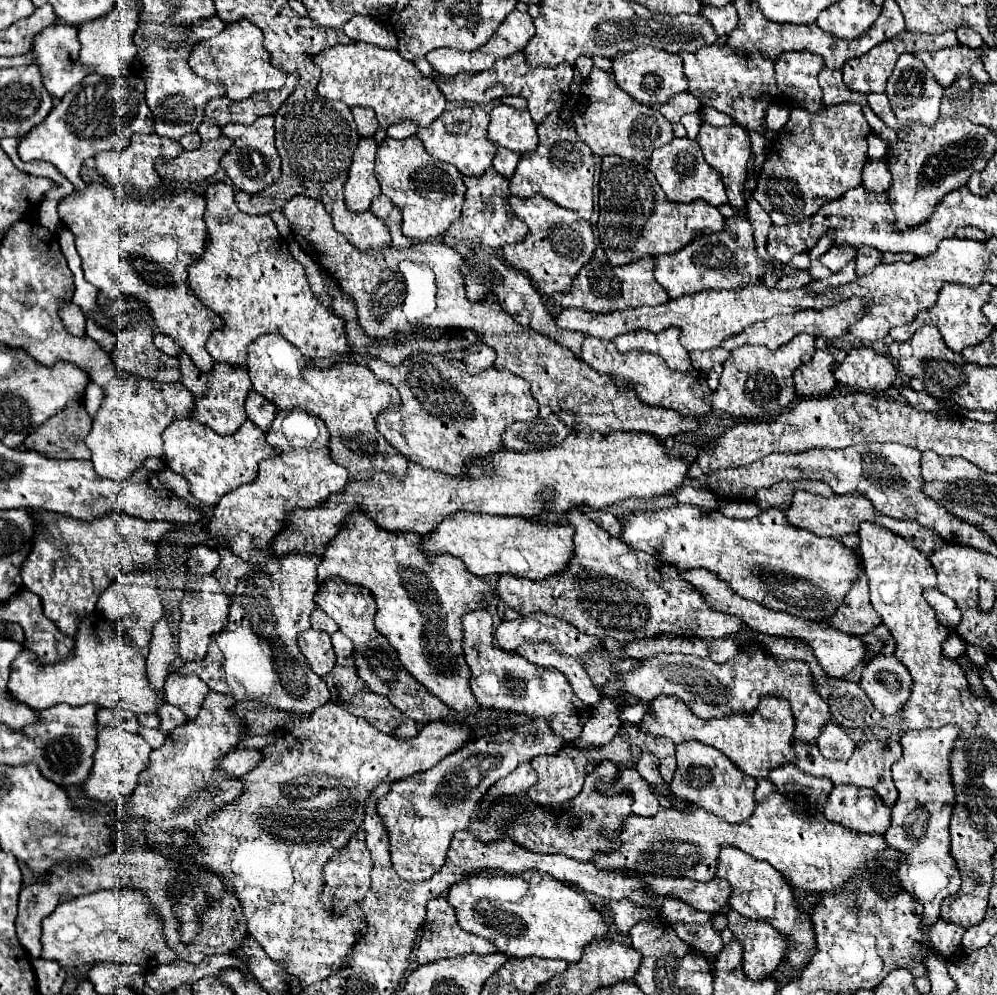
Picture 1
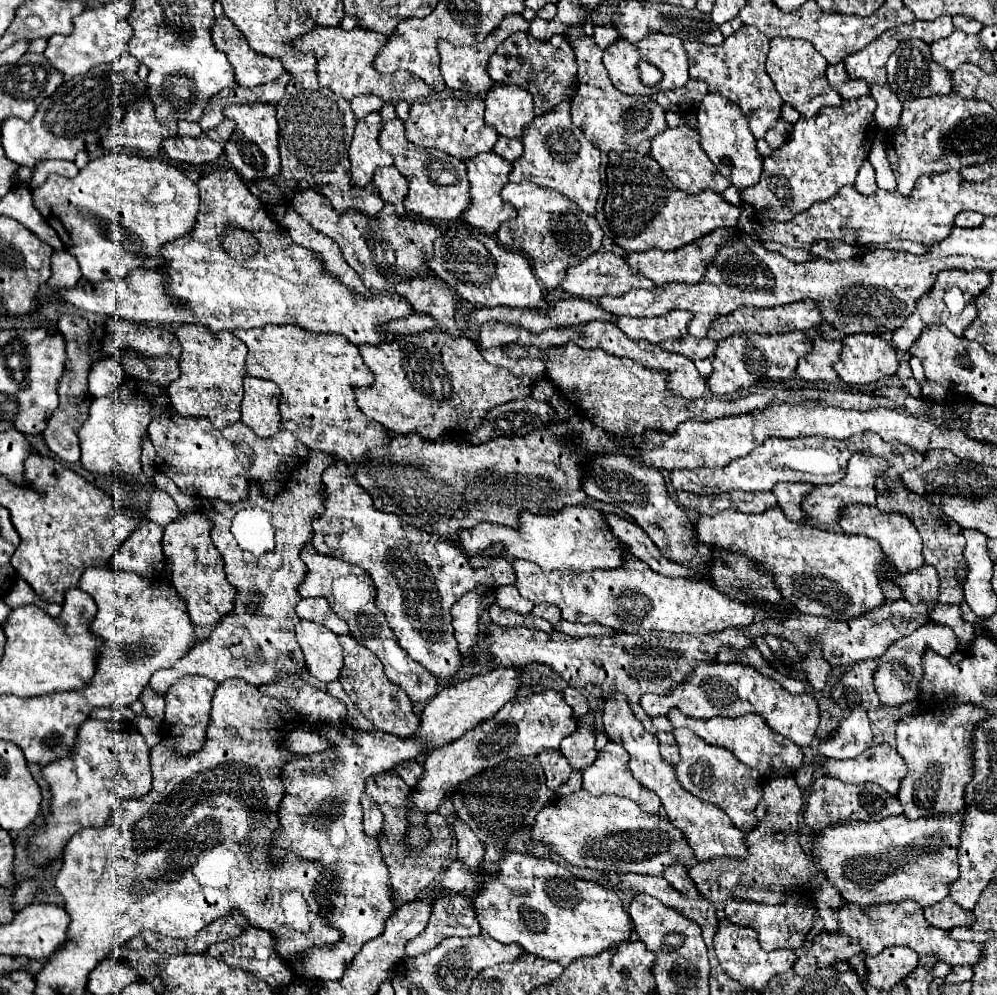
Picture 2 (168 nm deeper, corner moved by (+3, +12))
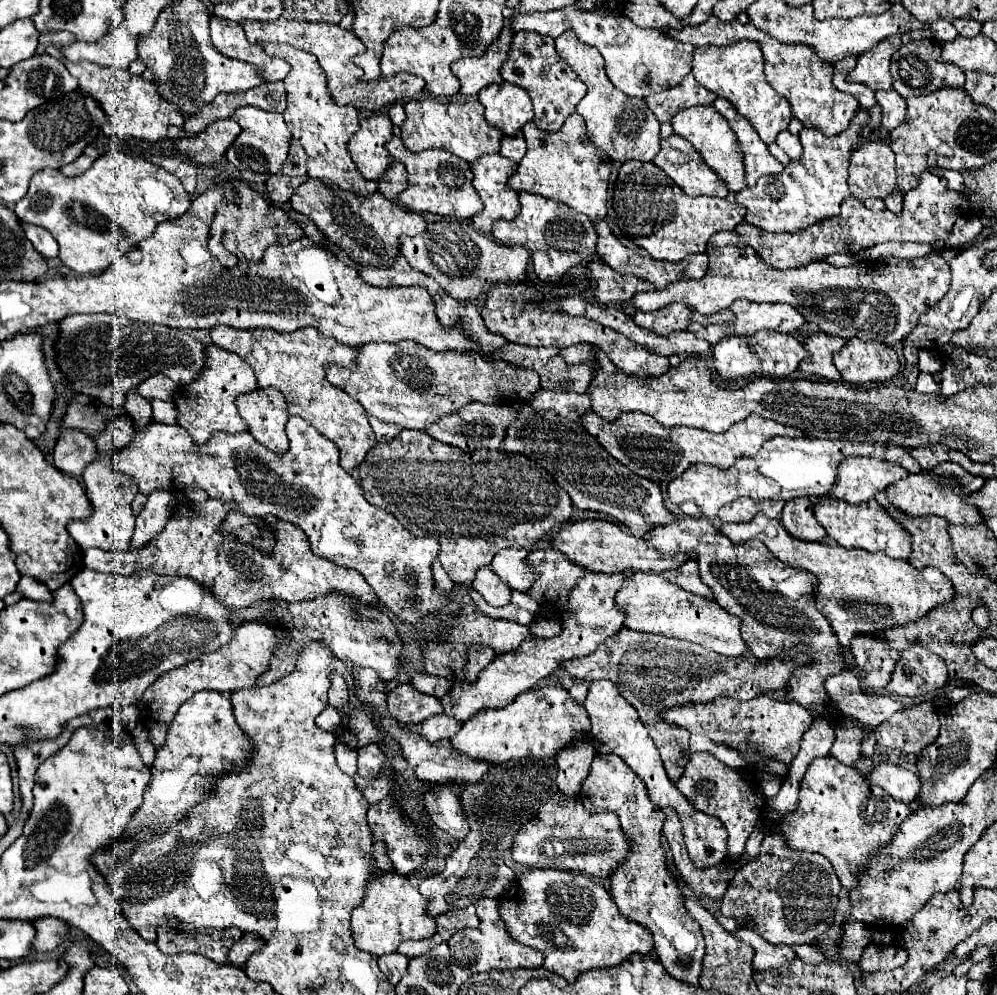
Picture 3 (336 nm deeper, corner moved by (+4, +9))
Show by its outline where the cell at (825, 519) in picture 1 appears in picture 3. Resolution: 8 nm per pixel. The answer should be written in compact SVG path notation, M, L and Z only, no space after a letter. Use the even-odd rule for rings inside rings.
M848 458L844 460L844 472L840 472L838 484L834 484L828 494L850 504L862 504L904 476L908 476L908 470L900 464L878 462L872 458Z

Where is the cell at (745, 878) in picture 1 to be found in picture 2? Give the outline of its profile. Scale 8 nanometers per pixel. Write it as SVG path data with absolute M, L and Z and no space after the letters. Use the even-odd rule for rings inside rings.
M611 693L611 697L607 697L603 701L603 731L607 733L609 741L615 741L627 749L627 753L631 755L629 769L631 769L633 777L645 789L659 795L665 815L673 821L673 825L677 829L681 829L681 833L685 833L685 839L689 841L689 847L693 849L697 861L709 861L709 857L717 857L717 855L747 857L747 849L743 843L745 833L739 831L729 821L729 817L721 809L717 809L717 805L699 801L697 797L693 797L689 791L685 791L679 785L679 781L675 777L675 769L659 753L657 737L653 733L649 733L643 727L643 723L633 715L633 711L629 709L627 697L623 693Z

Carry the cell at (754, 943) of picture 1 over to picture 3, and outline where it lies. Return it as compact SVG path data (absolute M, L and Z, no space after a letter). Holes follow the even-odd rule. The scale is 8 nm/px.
M768 832L760 854L732 878L732 888L726 890L720 912L734 918L738 926L752 928L768 944L798 946L814 944L820 934L830 930L840 934L850 904L844 900L844 888L824 856L794 850L780 832Z

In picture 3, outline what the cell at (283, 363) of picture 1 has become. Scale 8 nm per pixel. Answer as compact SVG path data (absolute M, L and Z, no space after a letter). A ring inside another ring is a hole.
M218 324L210 332L212 342L228 352L236 352L246 360L258 380L258 386L276 386L288 402L288 414L300 416L312 424L324 438L340 448L340 464L344 470L356 468L366 454L376 446L376 436L368 422L364 408L352 400L346 392L332 386L326 380L326 368L332 364L356 370L358 350L336 342L334 338L322 336L316 328L300 328L296 332L276 330L236 330Z

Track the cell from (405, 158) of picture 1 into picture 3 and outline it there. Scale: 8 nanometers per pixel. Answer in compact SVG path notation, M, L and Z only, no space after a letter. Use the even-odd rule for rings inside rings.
M392 136L392 140L384 148L390 152L390 156L396 162L404 164L408 170L408 186L398 196L404 208L412 212L432 212L438 216L464 218L464 220L472 218L476 212L482 212L482 202L472 186L472 172L470 172L468 162L444 150L424 150L424 152L414 154L404 148L398 136Z

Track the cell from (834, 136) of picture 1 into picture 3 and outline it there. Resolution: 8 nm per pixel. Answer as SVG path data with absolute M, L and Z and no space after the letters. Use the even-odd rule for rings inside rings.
M858 108L848 128L836 136L826 136L818 128L804 126L798 134L804 148L802 158L790 160L778 176L764 176L756 182L756 186L736 192L736 202L748 210L744 220L768 232L798 232L810 224L838 216L842 200L852 196L846 182L848 160L852 156L852 148L860 142L860 132L866 128L868 120L870 112L866 108Z

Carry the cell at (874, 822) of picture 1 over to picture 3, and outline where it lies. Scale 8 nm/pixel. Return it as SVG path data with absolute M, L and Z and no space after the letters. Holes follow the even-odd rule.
M834 756L816 758L800 782L798 808L782 818L768 820L760 816L758 826L764 832L782 832L796 850L818 852L828 858L846 890L854 888L856 874L864 870L868 858L896 832L900 822L910 816L910 806L896 802L888 792L864 782L864 776L852 766L838 762Z

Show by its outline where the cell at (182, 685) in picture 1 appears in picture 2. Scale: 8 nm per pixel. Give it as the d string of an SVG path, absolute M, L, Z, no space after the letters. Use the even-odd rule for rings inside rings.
M183 677L181 681L177 681L167 691L167 695L165 695L165 725L169 727L167 735L173 737L175 741L163 741L163 745L171 747L181 757L191 757L193 753L197 753L203 747L205 737L207 737L207 725L209 725L209 715L211 715L211 699L213 699L215 689L217 689L217 683L207 679L207 677Z

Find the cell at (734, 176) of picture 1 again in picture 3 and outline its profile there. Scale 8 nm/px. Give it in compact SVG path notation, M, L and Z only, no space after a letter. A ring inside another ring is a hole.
M718 98L714 102L714 108L726 118L732 132L738 138L740 150L744 154L744 170L746 170L746 186L754 186L760 176L764 174L776 174L784 166L768 152L768 146L760 140L758 132L750 126L750 122L736 112L736 108L724 100Z

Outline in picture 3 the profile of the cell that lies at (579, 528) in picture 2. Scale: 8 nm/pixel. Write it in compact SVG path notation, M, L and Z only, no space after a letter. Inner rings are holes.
M592 518L576 520L576 522L570 522L564 528L560 528L560 532L554 538L550 538L550 546L554 550L562 552L576 566L582 566L590 572L604 572L604 574L620 574L620 572L636 572L636 570L660 574L668 568L676 568L684 560L688 560L688 556L684 556L684 554L664 556L658 550L654 550L652 546L648 546L644 540L626 532L626 528L622 528L620 524L616 526L614 522L592 520Z

